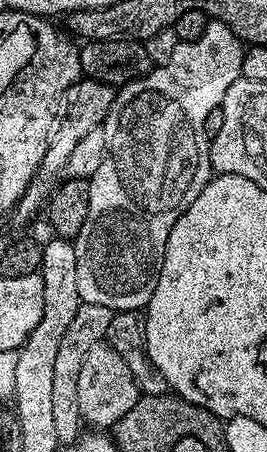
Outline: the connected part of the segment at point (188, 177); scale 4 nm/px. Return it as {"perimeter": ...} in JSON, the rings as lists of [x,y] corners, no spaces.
{"perimeter":[[[208,20],[207,29],[196,41],[184,41],[169,55],[165,62],[156,64],[146,77],[138,77],[135,81],[128,81],[115,94],[115,102],[109,111],[107,118],[103,120],[101,128],[105,131],[105,151],[101,167],[91,176],[89,187],[89,215],[85,215],[85,223],[81,231],[73,238],[75,254],[77,255],[77,291],[80,302],[84,305],[100,305],[109,307],[113,311],[139,311],[153,299],[153,291],[157,287],[157,279],[161,275],[161,263],[165,259],[165,243],[169,243],[169,231],[173,231],[173,223],[181,219],[181,215],[201,195],[207,182],[213,176],[211,167],[211,147],[205,131],[205,115],[209,115],[211,109],[222,106],[223,96],[233,83],[239,80],[243,72],[244,42],[229,27],[225,27],[219,21]]]}

